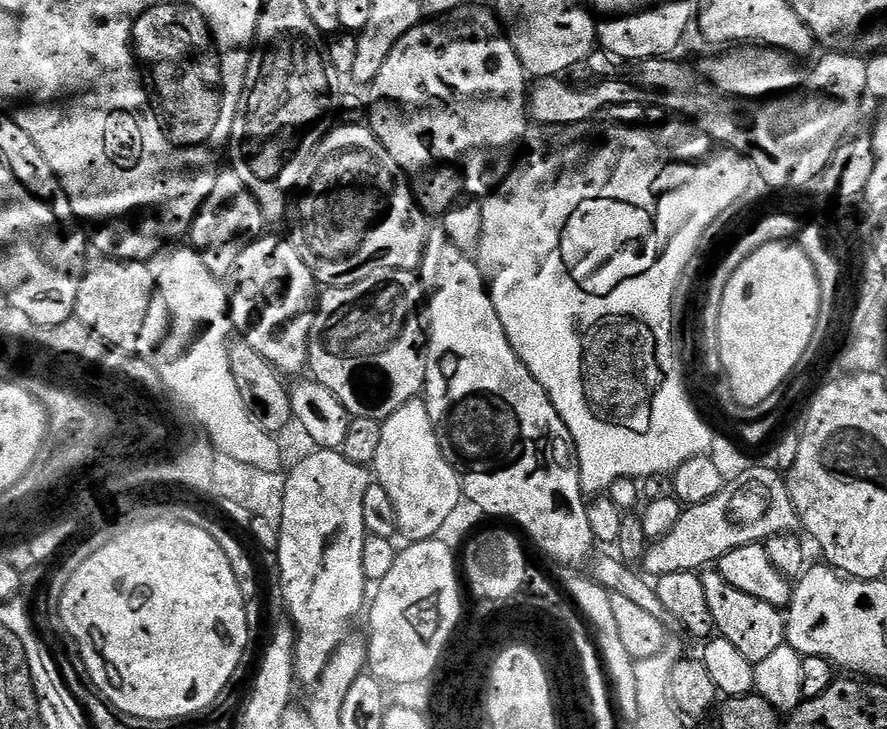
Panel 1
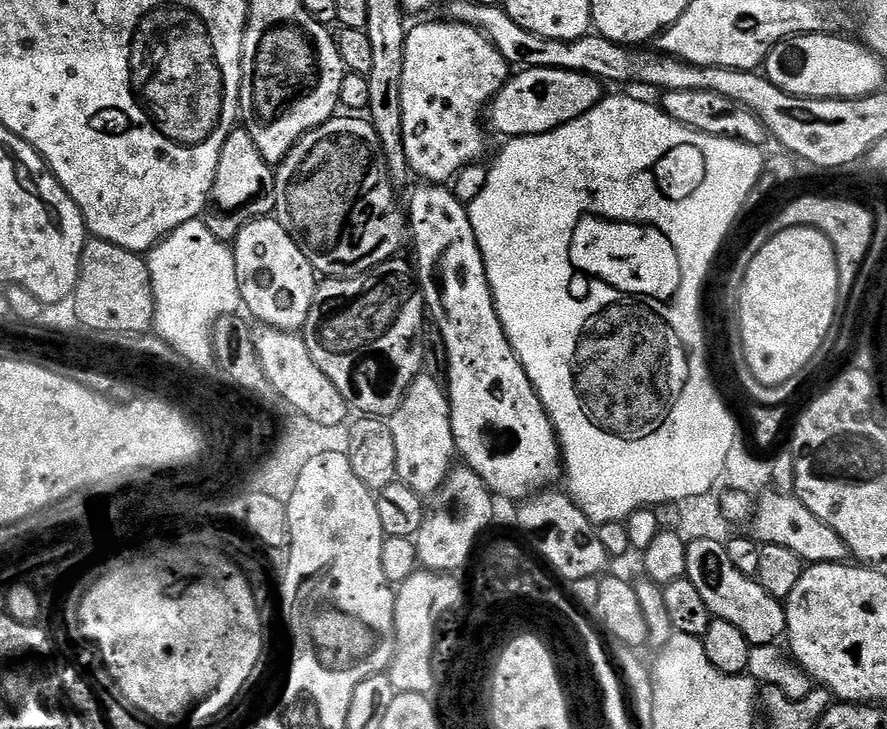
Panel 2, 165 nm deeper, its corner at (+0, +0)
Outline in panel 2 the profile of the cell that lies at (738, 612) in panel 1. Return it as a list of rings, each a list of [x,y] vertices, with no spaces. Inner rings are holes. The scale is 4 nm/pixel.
[[[703,538],[701,541],[690,541],[687,546],[684,575],[694,582],[698,595],[706,601],[706,610],[710,610],[712,617],[730,622],[730,626],[735,626],[753,646],[776,644],[779,636],[781,639],[787,633],[785,605],[778,598],[766,594],[755,578],[742,574],[742,570],[730,562],[725,545]]]

